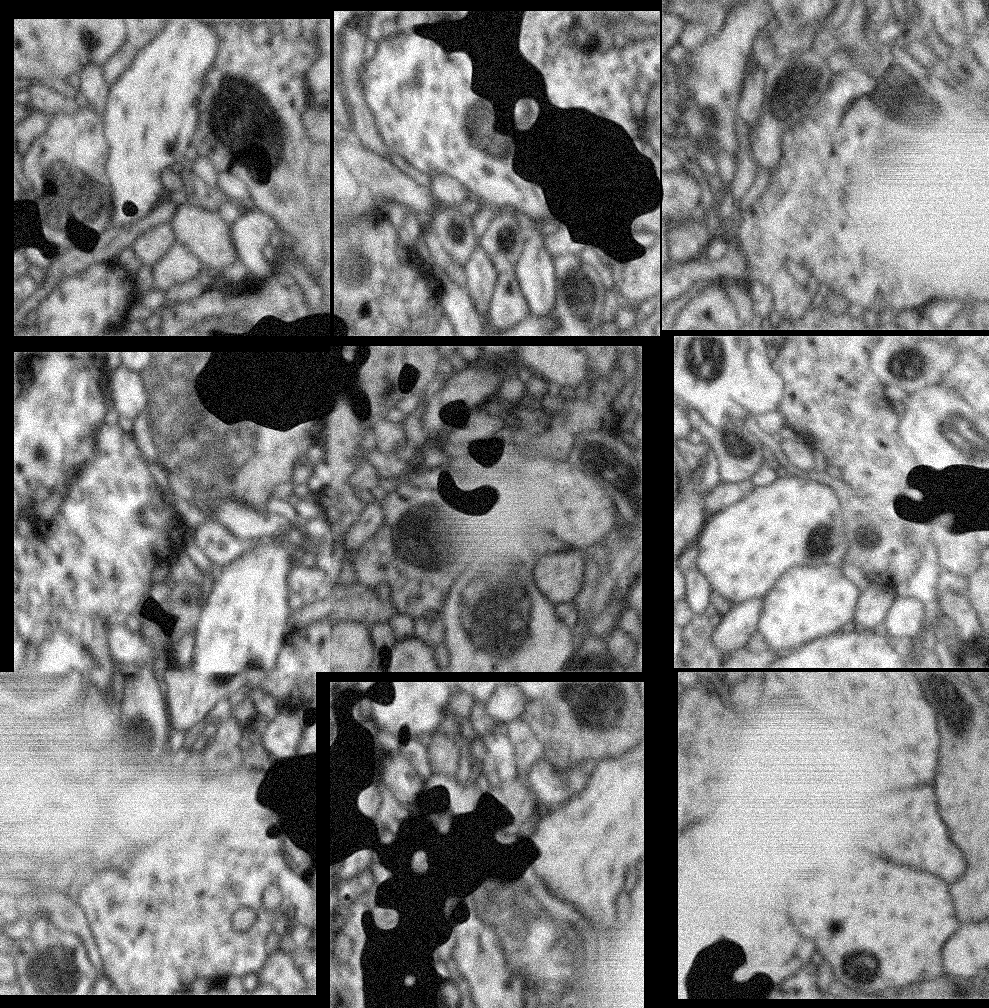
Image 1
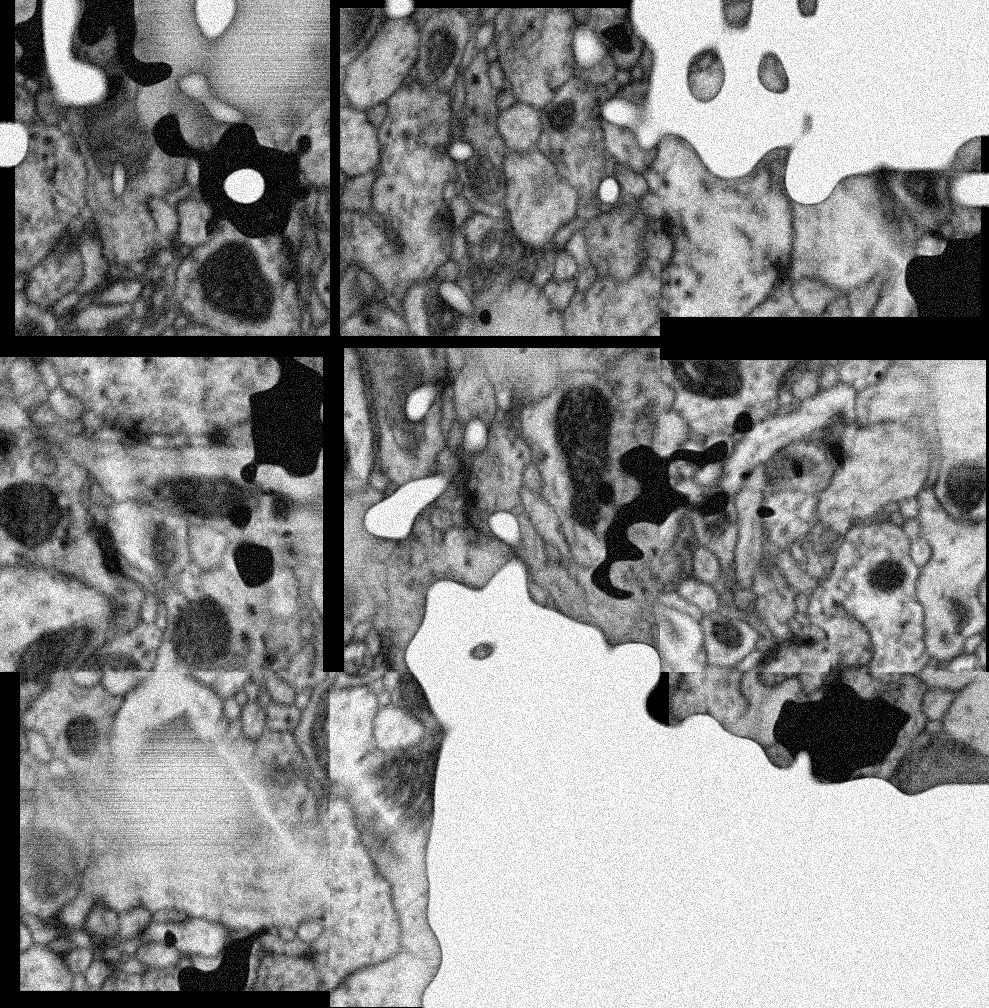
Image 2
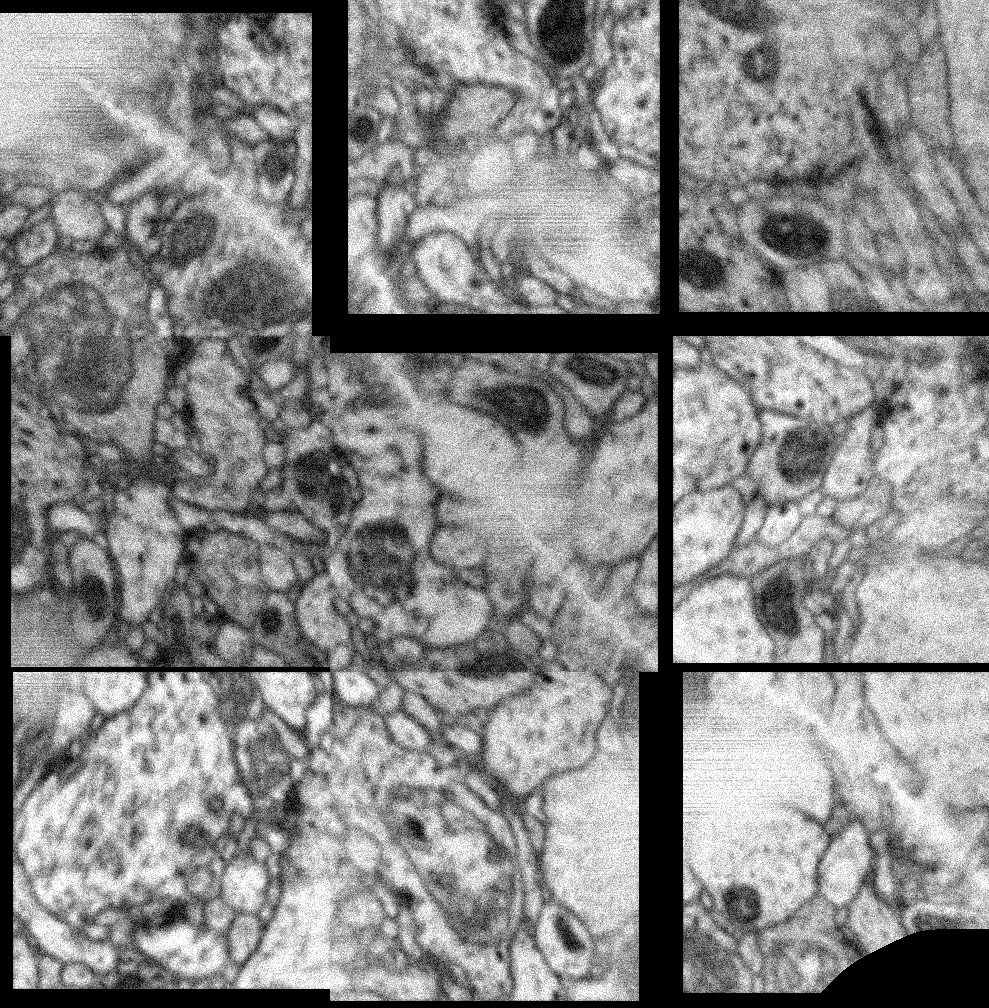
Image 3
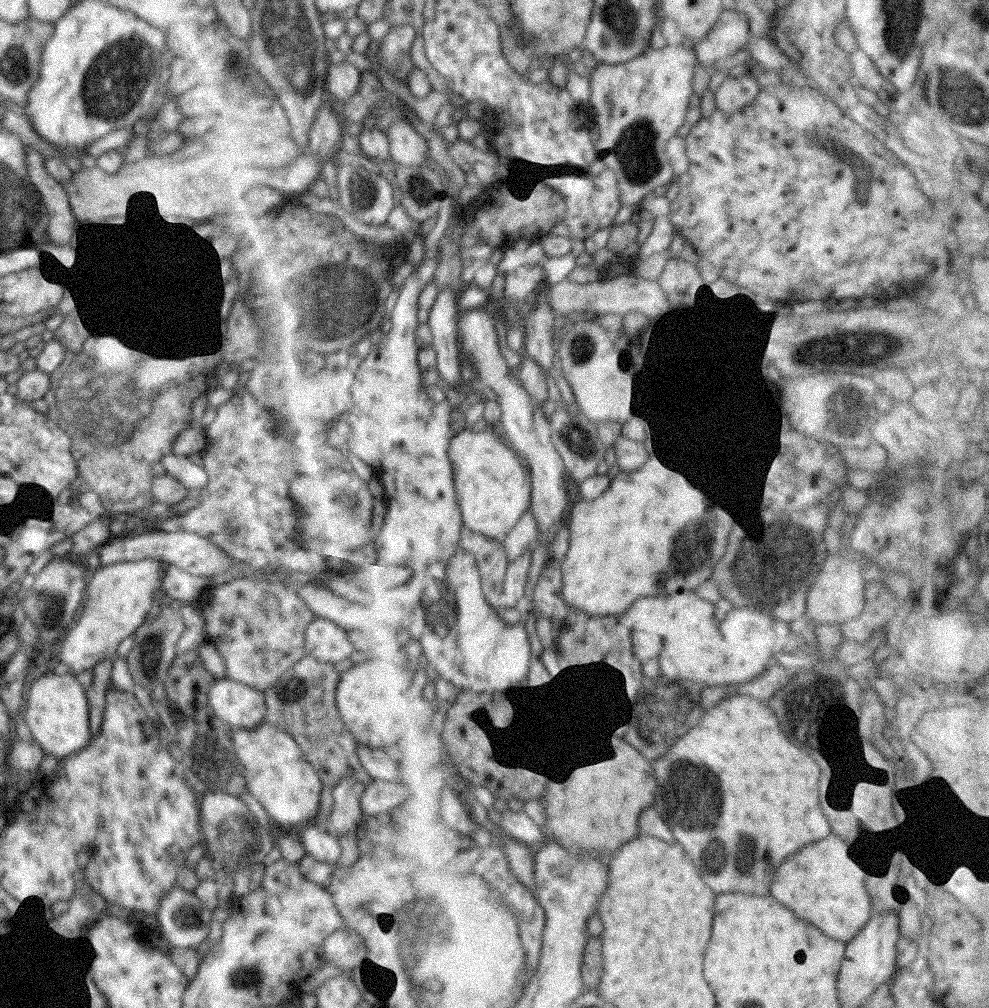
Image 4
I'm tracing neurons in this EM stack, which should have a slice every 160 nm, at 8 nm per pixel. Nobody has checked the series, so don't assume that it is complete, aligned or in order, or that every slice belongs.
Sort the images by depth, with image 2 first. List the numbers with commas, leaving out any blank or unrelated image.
2, 4, 3, 1

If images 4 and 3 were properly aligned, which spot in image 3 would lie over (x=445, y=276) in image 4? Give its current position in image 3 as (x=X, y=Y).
(x=393, y=203)

